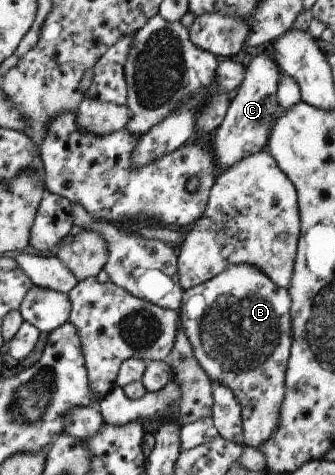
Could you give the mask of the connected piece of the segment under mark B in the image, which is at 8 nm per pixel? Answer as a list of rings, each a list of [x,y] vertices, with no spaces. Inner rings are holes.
[[[230,264],[212,279],[185,290],[179,307],[179,323],[193,349],[197,365],[209,381],[227,385],[240,407],[243,443],[258,448],[277,427],[279,405],[285,391],[285,368],[291,345],[290,298],[285,289],[276,287],[267,275],[250,264]]]

